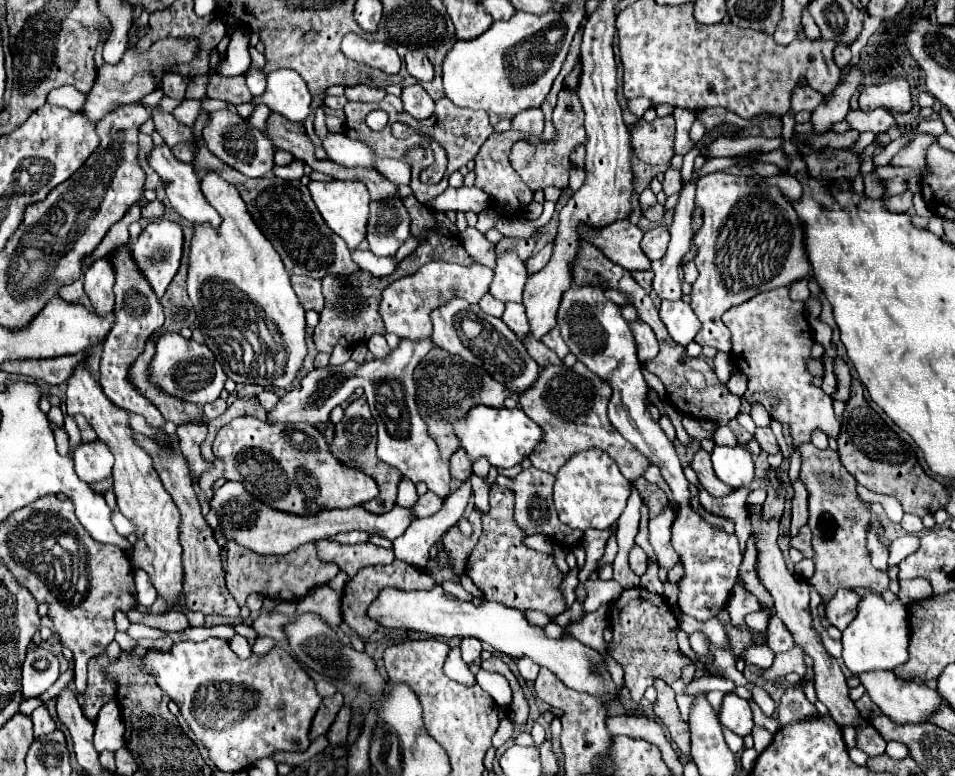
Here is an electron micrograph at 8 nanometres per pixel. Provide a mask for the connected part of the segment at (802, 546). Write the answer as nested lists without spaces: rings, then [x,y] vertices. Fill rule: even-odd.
[[[804,525],[800,529],[800,533],[790,541],[790,545],[796,547],[796,549],[800,549],[804,553],[804,557],[812,559],[814,557],[814,551],[812,551],[812,531],[810,531],[810,527]]]

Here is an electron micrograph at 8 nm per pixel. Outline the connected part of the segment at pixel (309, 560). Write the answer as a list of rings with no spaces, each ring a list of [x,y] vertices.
[[[232,541],[226,543],[226,549],[228,549],[226,587],[240,607],[244,607],[246,597],[250,593],[260,593],[264,597],[282,599],[282,601],[300,601],[314,587],[324,585],[338,573],[338,567],[334,563],[324,563],[318,559],[314,543],[306,543],[304,547],[288,555],[256,555],[254,551],[248,551]]]

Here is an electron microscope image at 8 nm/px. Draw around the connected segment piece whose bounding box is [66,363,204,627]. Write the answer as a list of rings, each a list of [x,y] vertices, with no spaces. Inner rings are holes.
[[[84,363],[76,367],[76,371],[66,383],[68,383],[66,411],[84,415],[86,421],[96,431],[98,439],[102,439],[110,447],[116,459],[112,467],[112,477],[114,477],[114,493],[116,493],[118,509],[126,519],[130,519],[136,525],[138,541],[134,543],[134,551],[132,551],[134,565],[150,575],[150,581],[154,589],[158,591],[158,597],[170,609],[180,609],[188,617],[190,627],[202,627],[204,615],[194,613],[188,607],[184,607],[186,605],[186,597],[182,591],[184,567],[182,567],[182,545],[178,539],[180,537],[180,529],[178,529],[180,513],[174,507],[174,501],[168,495],[168,491],[164,491],[164,485],[160,483],[160,477],[156,475],[152,467],[150,455],[132,441],[132,431],[128,427],[128,413],[112,405],[112,401],[102,393],[102,387],[88,373]]]

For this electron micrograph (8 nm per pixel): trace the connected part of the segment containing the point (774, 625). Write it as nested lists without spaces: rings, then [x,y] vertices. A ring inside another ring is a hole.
[[[770,613],[768,627],[766,627],[766,635],[768,635],[768,647],[774,653],[792,649],[792,645],[794,645],[792,633],[784,627],[784,623],[780,623],[780,619],[776,619],[776,613]]]

